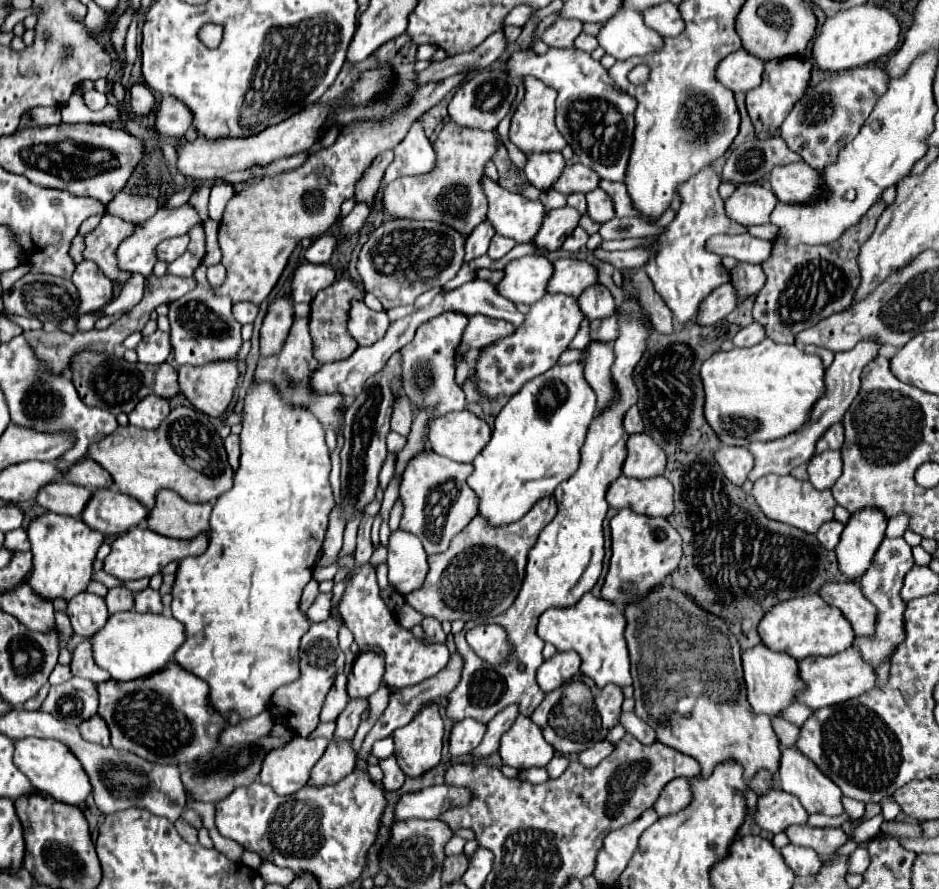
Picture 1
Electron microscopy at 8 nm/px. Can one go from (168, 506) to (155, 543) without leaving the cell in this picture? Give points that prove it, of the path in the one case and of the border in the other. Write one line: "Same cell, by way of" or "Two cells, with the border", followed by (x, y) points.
Two cells, with the border (144, 524), (150, 530), (162, 534), (162, 536), (169, 536), (178, 540), (191, 540), (198, 536), (198, 534), (209, 531)

